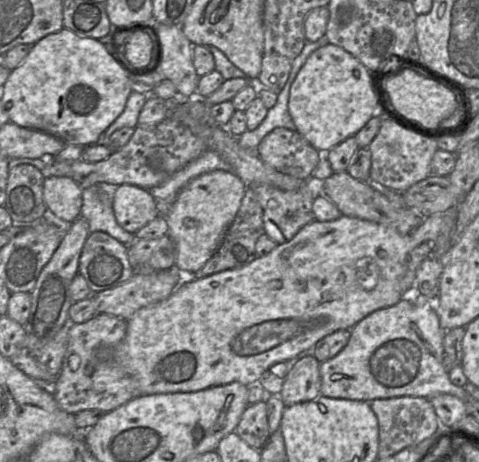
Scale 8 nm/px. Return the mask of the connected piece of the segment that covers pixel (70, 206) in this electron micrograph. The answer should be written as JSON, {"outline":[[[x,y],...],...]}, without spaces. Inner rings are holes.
{"outline":[[[46,176],[43,199],[47,209],[57,218],[73,222],[80,217],[83,188],[68,177]]]}

